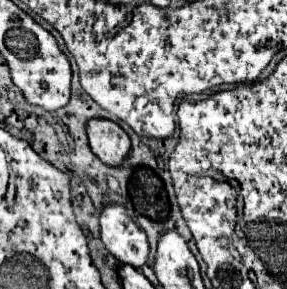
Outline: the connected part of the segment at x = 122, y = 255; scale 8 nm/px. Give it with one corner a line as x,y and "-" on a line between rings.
104,204
100,212
100,238
106,250
122,264
140,268
148,258
146,234
138,224
134,224
122,204

